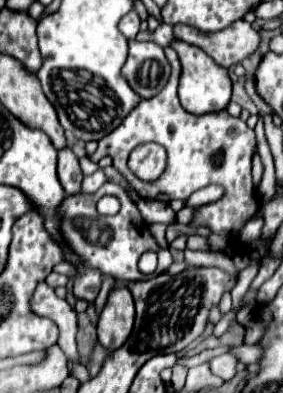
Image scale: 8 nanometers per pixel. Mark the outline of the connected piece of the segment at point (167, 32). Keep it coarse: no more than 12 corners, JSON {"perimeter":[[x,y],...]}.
{"perimeter":[[162,23],[156,31],[140,31],[135,39],[170,47],[172,25]]}

